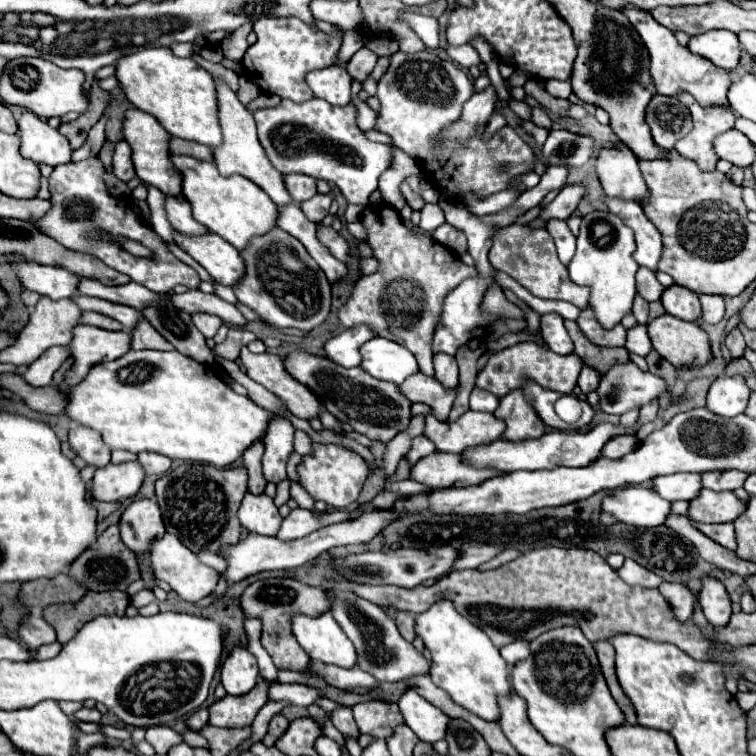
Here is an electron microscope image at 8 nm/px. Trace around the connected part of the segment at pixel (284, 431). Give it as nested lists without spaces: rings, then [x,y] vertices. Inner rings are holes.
[[[274,414],[264,436],[266,452],[262,458],[264,478],[268,482],[278,484],[286,480],[286,460],[292,452],[292,438],[294,438],[294,426],[290,424],[290,420],[282,414]]]

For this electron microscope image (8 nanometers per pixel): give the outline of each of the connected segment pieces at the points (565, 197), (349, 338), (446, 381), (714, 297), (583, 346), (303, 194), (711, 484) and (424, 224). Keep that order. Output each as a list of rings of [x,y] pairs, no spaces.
[[[566,184],[558,196],[542,208],[542,214],[540,218],[542,220],[550,220],[550,218],[560,218],[560,220],[566,220],[578,206],[578,202],[582,200],[582,196],[586,194],[586,186],[584,184]]]
[[[366,326],[344,330],[326,342],[326,346],[324,346],[326,358],[338,366],[354,368],[360,364],[360,356],[358,356],[360,344],[370,338],[372,338],[372,332]]]
[[[436,352],[434,354],[434,370],[436,370],[436,378],[446,386],[446,388],[454,388],[458,384],[458,366],[456,366],[456,358],[444,352]]]
[[[702,294],[702,320],[708,324],[716,324],[724,316],[724,298],[720,294]]]
[[[564,320],[564,326],[568,330],[568,334],[572,336],[572,342],[576,346],[578,356],[584,360],[584,364],[590,364],[592,368],[596,368],[600,374],[606,372],[606,368],[610,368],[610,364],[616,362],[626,362],[628,352],[624,348],[606,348],[606,346],[596,346],[592,344],[586,334],[578,328],[578,324],[574,320]]]
[[[288,174],[288,176],[284,176],[284,182],[286,182],[286,188],[296,204],[312,198],[318,192],[316,180],[306,174]]]
[[[730,470],[730,472],[704,472],[702,474],[702,486],[722,492],[722,490],[736,490],[744,484],[746,480],[746,472],[738,472],[738,470]]]
[[[424,204],[422,218],[420,218],[420,228],[434,232],[442,222],[444,222],[444,212],[440,210],[440,206],[438,204]]]

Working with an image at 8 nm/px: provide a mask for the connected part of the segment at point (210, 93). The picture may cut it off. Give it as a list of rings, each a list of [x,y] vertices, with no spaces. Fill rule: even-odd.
[[[144,48],[116,62],[116,78],[126,98],[138,110],[160,120],[170,136],[200,142],[210,148],[222,144],[214,78],[192,58],[178,58],[170,48]]]

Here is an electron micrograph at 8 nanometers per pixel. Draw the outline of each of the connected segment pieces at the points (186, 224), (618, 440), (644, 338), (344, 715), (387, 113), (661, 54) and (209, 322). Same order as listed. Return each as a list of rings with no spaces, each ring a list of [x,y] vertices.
[[[168,196],[166,198],[166,214],[168,214],[168,222],[174,226],[174,230],[184,236],[208,234],[208,228],[198,224],[198,220],[192,218],[190,202],[184,196]]]
[[[622,434],[622,436],[614,436],[610,438],[604,448],[602,448],[602,456],[606,458],[622,458],[628,452],[632,452],[638,444],[638,438],[634,434]]]
[[[636,324],[628,330],[628,340],[626,340],[626,350],[636,352],[640,356],[646,356],[652,350],[650,338],[648,338],[648,330],[644,324]]]
[[[338,706],[330,712],[330,718],[332,718],[332,724],[344,734],[344,736],[354,736],[358,738],[360,732],[356,728],[356,722],[352,718],[352,710],[348,706]]]
[[[430,50],[416,54],[392,54],[388,72],[378,82],[380,112],[376,130],[392,136],[394,146],[408,152],[418,162],[428,162],[432,142],[442,126],[454,122],[460,116],[462,104],[472,96],[470,78],[452,62],[438,60]]]
[[[626,4],[622,8],[622,12],[630,20],[630,24],[638,30],[638,34],[642,36],[642,40],[644,40],[648,52],[650,52],[650,74],[652,74],[656,90],[660,94],[664,94],[664,96],[676,96],[678,92],[688,92],[704,108],[712,108],[712,106],[730,108],[730,102],[726,98],[726,92],[732,86],[730,72],[726,72],[724,68],[714,66],[704,56],[698,56],[698,54],[690,52],[686,46],[682,46],[676,40],[674,32],[668,30],[668,28],[664,28],[662,24],[658,24],[650,16],[650,12],[644,12],[644,10],[640,10],[640,8],[632,6],[632,4]]]
[[[194,312],[192,314],[192,322],[194,326],[206,336],[206,338],[212,338],[218,328],[222,326],[222,320],[218,316],[212,316],[212,314],[206,314],[206,312]]]

